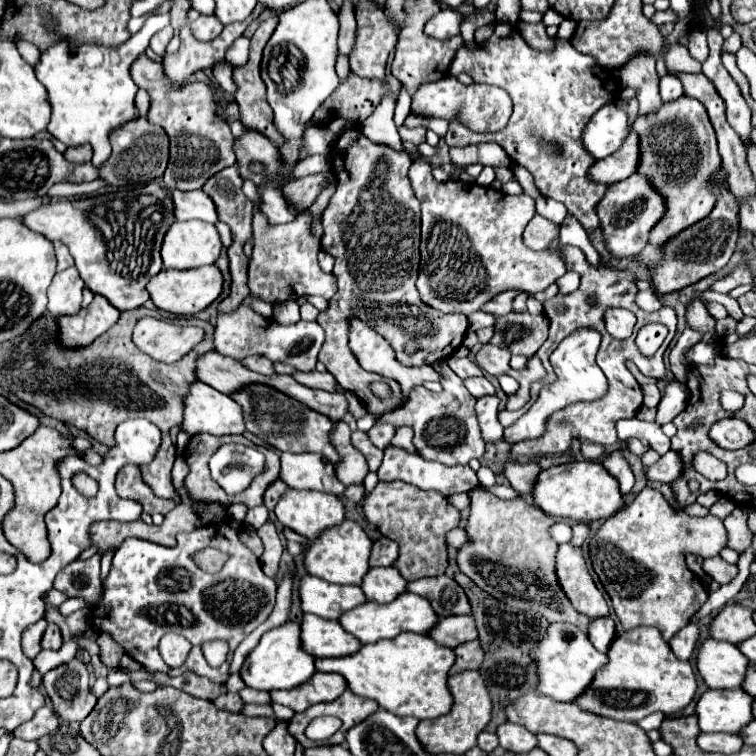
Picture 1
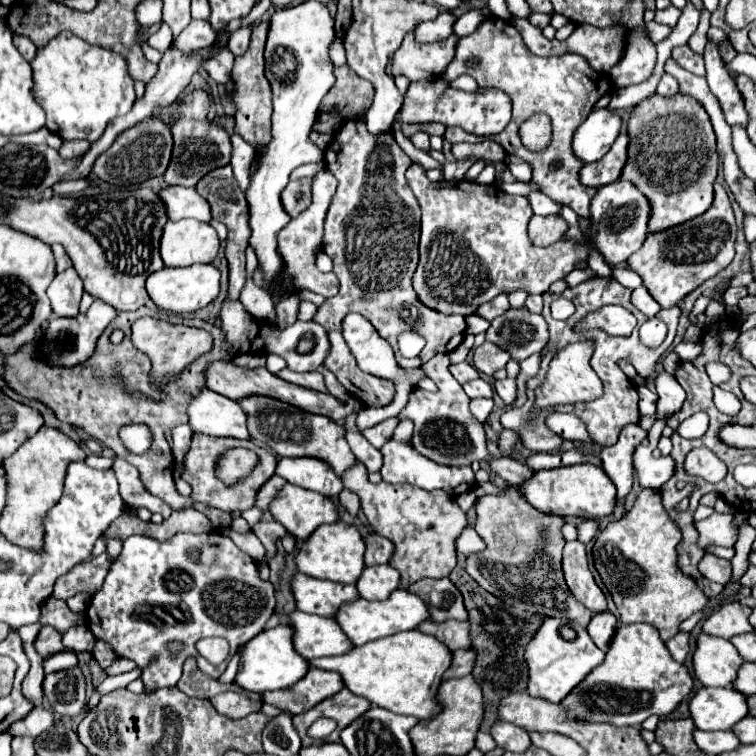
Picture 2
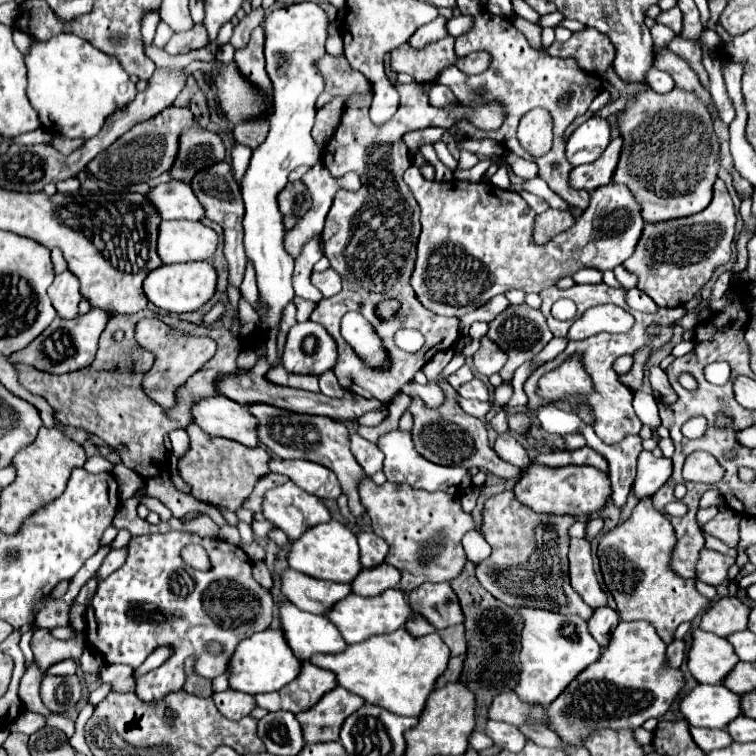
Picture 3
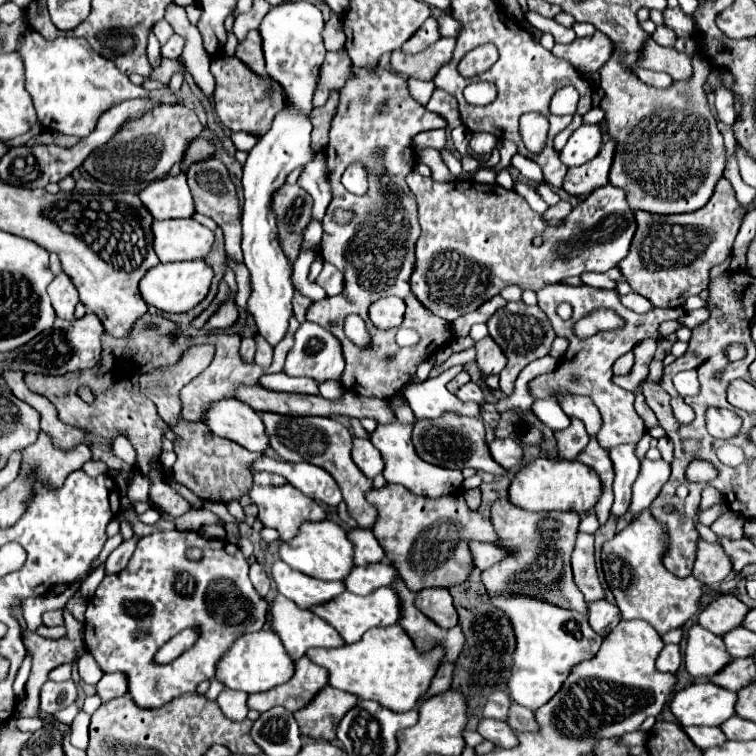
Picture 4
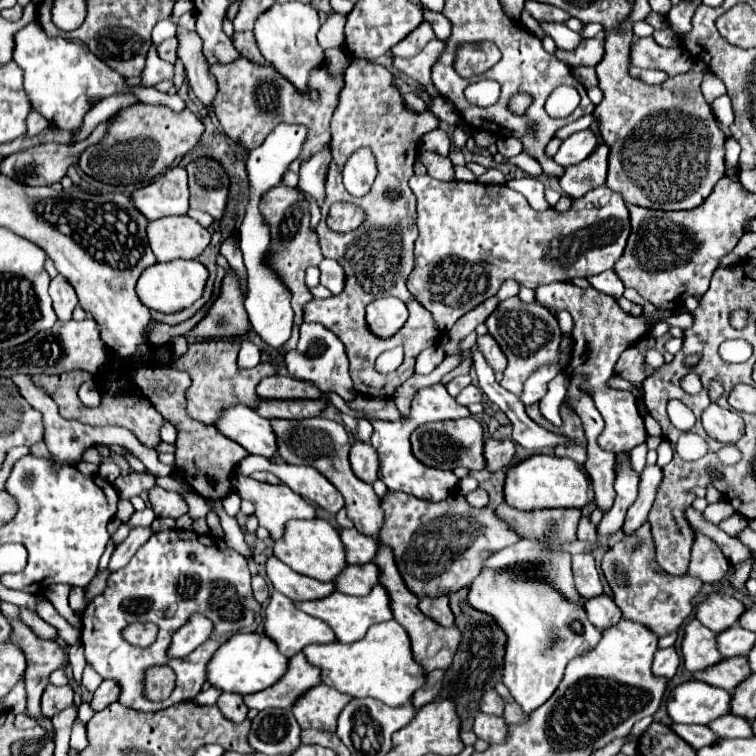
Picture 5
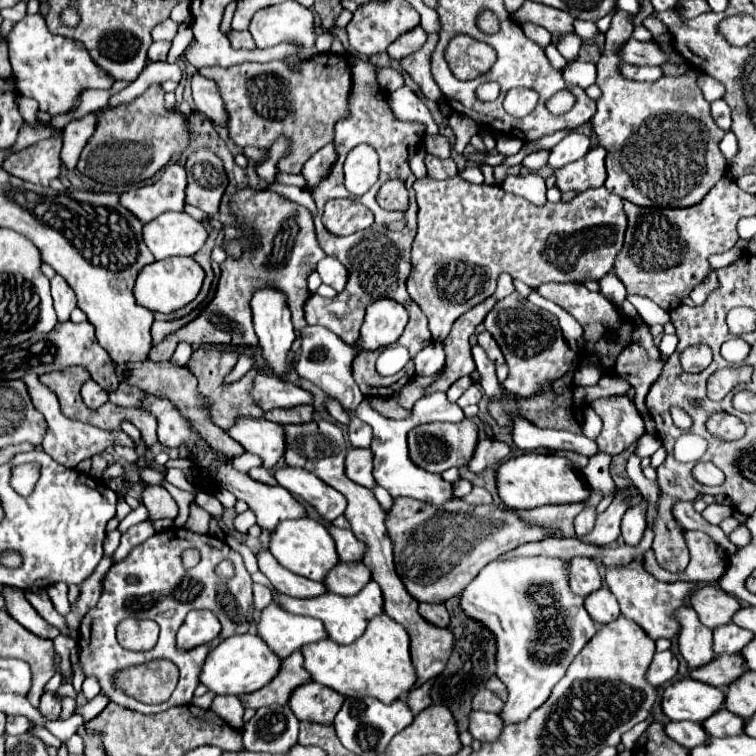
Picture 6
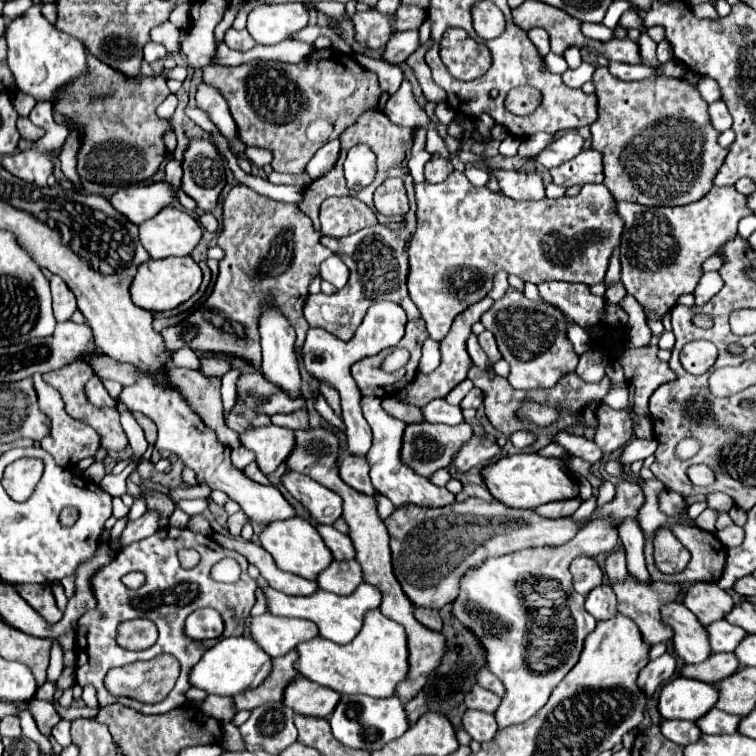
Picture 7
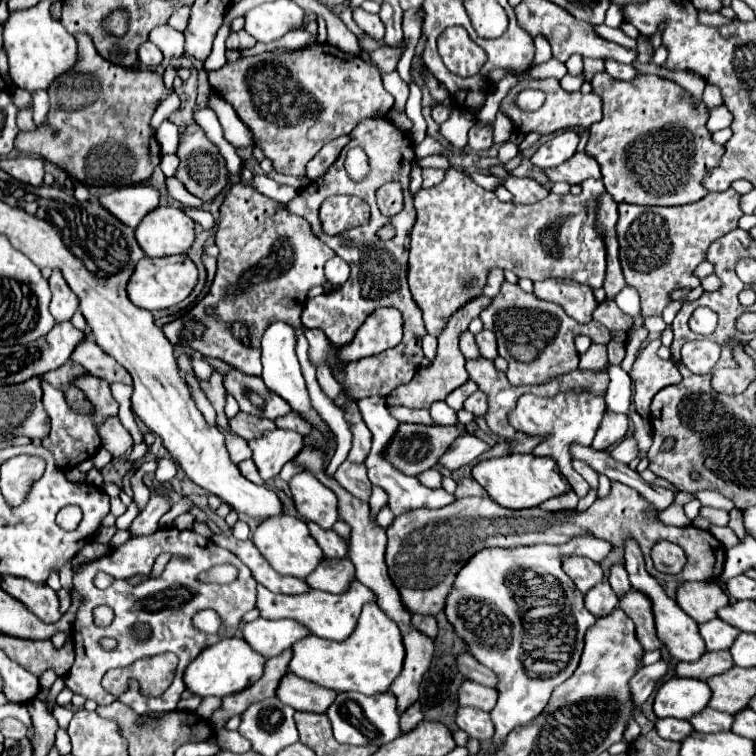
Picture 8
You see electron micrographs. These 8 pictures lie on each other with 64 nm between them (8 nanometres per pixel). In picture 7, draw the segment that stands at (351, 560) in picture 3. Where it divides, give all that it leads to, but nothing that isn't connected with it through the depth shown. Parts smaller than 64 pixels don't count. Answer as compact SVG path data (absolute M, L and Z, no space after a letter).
M300 516L268 524L264 528L264 532L260 534L260 542L272 554L272 558L276 560L276 564L280 566L280 570L292 572L296 576L304 576L308 580L316 580L318 574L324 568L328 568L330 562L334 560L330 548L324 544L322 536L316 530L316 526L312 522L300 518Z

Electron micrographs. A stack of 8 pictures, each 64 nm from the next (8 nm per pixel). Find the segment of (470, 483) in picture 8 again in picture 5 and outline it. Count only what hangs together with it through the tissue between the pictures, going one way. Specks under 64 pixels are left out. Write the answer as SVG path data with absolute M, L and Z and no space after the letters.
M476 488L474 492L468 492L468 494L466 494L466 500L468 500L468 504L474 506L474 508L484 508L484 506L488 504L488 494L486 494L486 490Z

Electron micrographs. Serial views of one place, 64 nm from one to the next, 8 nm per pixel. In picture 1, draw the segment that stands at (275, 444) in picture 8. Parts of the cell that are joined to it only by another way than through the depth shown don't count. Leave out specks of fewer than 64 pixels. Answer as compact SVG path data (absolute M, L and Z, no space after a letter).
M196 380L190 384L184 398L182 430L190 436L202 432L216 436L242 434L242 410L228 394L222 394L212 386Z

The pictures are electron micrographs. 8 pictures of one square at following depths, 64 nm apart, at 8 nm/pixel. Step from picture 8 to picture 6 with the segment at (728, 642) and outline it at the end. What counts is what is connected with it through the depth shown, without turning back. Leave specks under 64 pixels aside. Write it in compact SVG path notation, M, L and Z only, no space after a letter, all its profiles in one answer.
M728 624L722 628L714 630L714 652L720 654L740 654L742 648L754 638L752 632L736 626L736 624Z

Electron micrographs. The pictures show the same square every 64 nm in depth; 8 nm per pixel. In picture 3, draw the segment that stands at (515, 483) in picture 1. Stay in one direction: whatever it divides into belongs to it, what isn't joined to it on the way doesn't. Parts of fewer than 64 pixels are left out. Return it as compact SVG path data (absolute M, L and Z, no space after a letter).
M452 350L446 352L438 352L430 362L426 362L426 366L422 366L422 372L426 374L428 380L434 380L440 384L440 388L446 392L446 400L438 406L438 408L428 408L424 404L422 398L412 398L408 412L414 418L414 430L412 430L412 440L416 446L416 452L420 452L426 460L434 462L434 464L442 464L442 466L464 466L464 468L480 468L480 470L488 470L504 480L518 480L522 476L522 470L518 466L512 466L508 462L504 462L502 458L498 458L498 454L488 446L488 438L486 438L486 428L484 422L466 414L460 404L458 398L460 394L456 392L456 388L452 388L448 384L446 378L442 378L442 370L446 368L446 364L452 358Z

